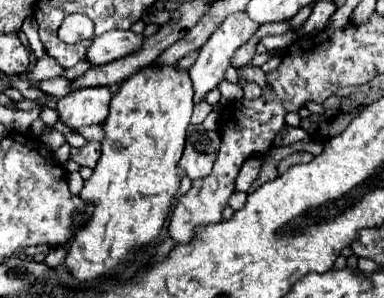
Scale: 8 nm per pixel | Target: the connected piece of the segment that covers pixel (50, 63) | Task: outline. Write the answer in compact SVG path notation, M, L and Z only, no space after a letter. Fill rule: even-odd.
M44 56L36 62L34 70L28 76L30 76L30 82L36 82L36 80L48 80L48 78L62 76L64 72L66 72L66 68L62 68L52 56Z

